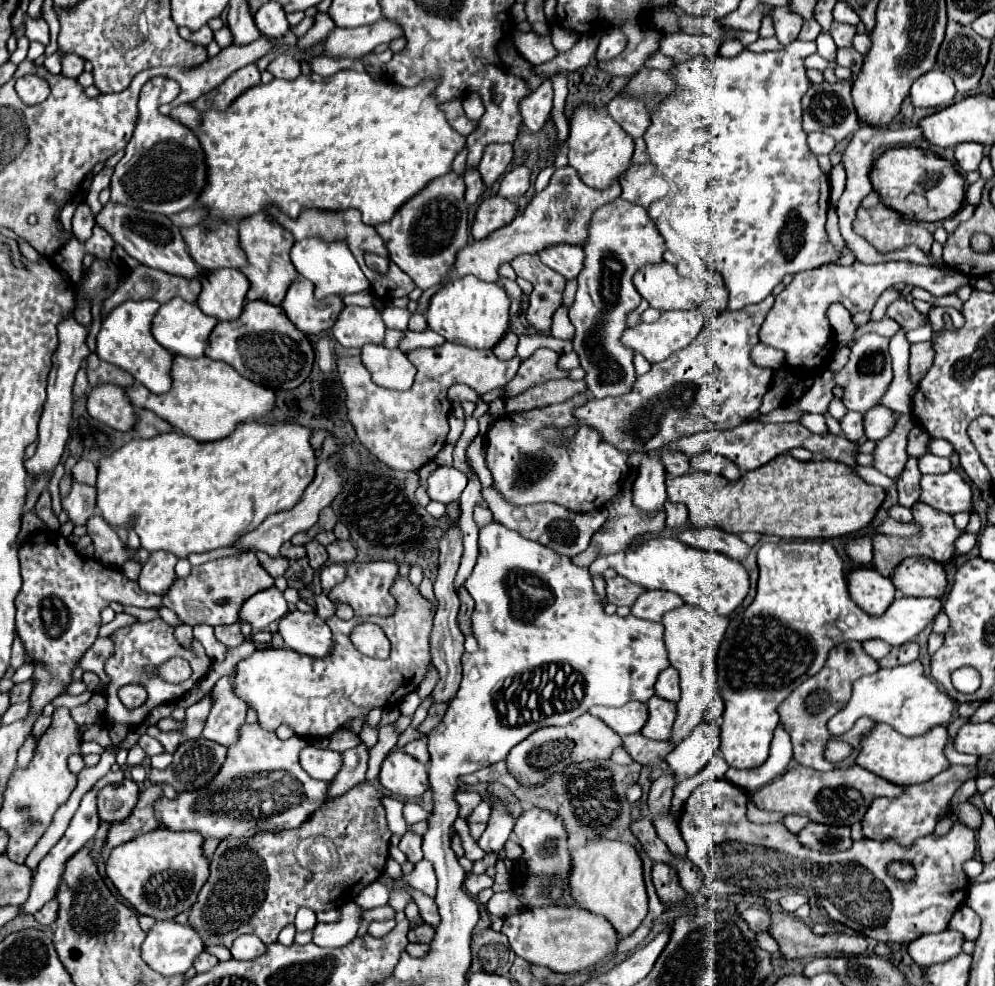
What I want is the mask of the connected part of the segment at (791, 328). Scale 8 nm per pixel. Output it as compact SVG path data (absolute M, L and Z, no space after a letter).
M855 261L849 267L825 265L811 269L793 277L793 281L775 297L775 303L761 325L759 339L763 345L781 349L785 353L785 365L791 371L811 371L817 373L825 365L825 353L829 343L833 345L833 327L827 319L827 309L833 303L841 303L849 313L871 311L879 295L891 285L917 285L927 289L931 295L947 295L967 285L969 279L961 273L943 275L935 267L923 267L907 261L887 261L875 265L863 265Z

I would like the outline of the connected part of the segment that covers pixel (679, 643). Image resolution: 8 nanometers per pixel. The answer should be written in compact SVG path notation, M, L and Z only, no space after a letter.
M691 605L677 607L663 617L669 661L681 675L681 699L677 703L677 721L673 727L671 743L681 741L685 735L689 735L689 729L699 725L699 721L703 719L703 711L709 707L713 697L720 693L717 684L716 658L727 625L729 625L727 617L721 617L717 613L707 613L705 609Z

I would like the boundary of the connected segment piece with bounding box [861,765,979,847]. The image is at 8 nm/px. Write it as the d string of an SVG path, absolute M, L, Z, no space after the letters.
M977 765L951 766L949 771L939 773L937 777L933 777L927 783L903 787L905 791L897 799L885 799L885 797L875 799L871 803L871 807L867 809L863 821L861 821L863 837L865 839L877 839L877 841L893 839L901 847L911 847L919 837L925 837L925 835L933 833L937 817L947 811L947 803L951 801L957 787L969 779L974 779L970 774L977 774L976 777L978 776L979 769Z

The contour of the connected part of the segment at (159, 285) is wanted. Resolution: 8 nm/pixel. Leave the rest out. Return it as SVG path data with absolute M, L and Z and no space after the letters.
M139 265L127 275L127 281L119 285L119 289L103 301L101 307L101 319L107 317L107 313L121 305L127 299L155 299L161 305L171 301L173 297L183 297L187 303L197 303L197 295L201 291L199 281L189 281L185 277L169 275L145 265Z

